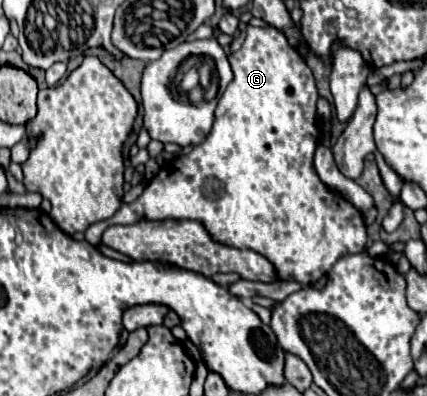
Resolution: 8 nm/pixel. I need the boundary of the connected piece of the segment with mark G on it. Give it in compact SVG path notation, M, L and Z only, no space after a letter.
M248 25L246 39L244 39L242 47L236 53L230 55L230 65L232 65L232 71L234 71L234 79L228 83L224 95L220 97L220 101L216 105L214 125L212 125L210 133L206 135L206 139L200 145L194 145L194 149L188 155L174 157L174 161L170 165L166 165L162 171L158 171L158 175L148 183L148 187L142 191L142 195L134 203L122 205L114 217L88 227L86 241L90 241L92 245L100 245L100 235L102 235L104 227L118 225L118 223L126 225L126 223L136 223L140 219L168 219L168 217L170 219L192 219L192 221L202 223L204 229L210 233L210 237L214 241L230 245L230 247L238 247L238 249L252 249L252 251L264 255L274 265L278 281L300 281L302 285L308 285L312 281L318 281L324 273L328 273L340 257L360 253L366 247L366 227L364 227L364 221L362 221L360 213L356 211L356 207L352 207L352 203L348 203L344 197L340 197L340 193L328 189L320 181L320 177L316 175L316 169L314 169L314 151L316 151L318 137L320 137L320 117L316 113L316 101L318 101L316 79L314 79L310 67L306 65L306 61L288 43L286 35L278 29L274 29L274 27L252 27L252 25Z

